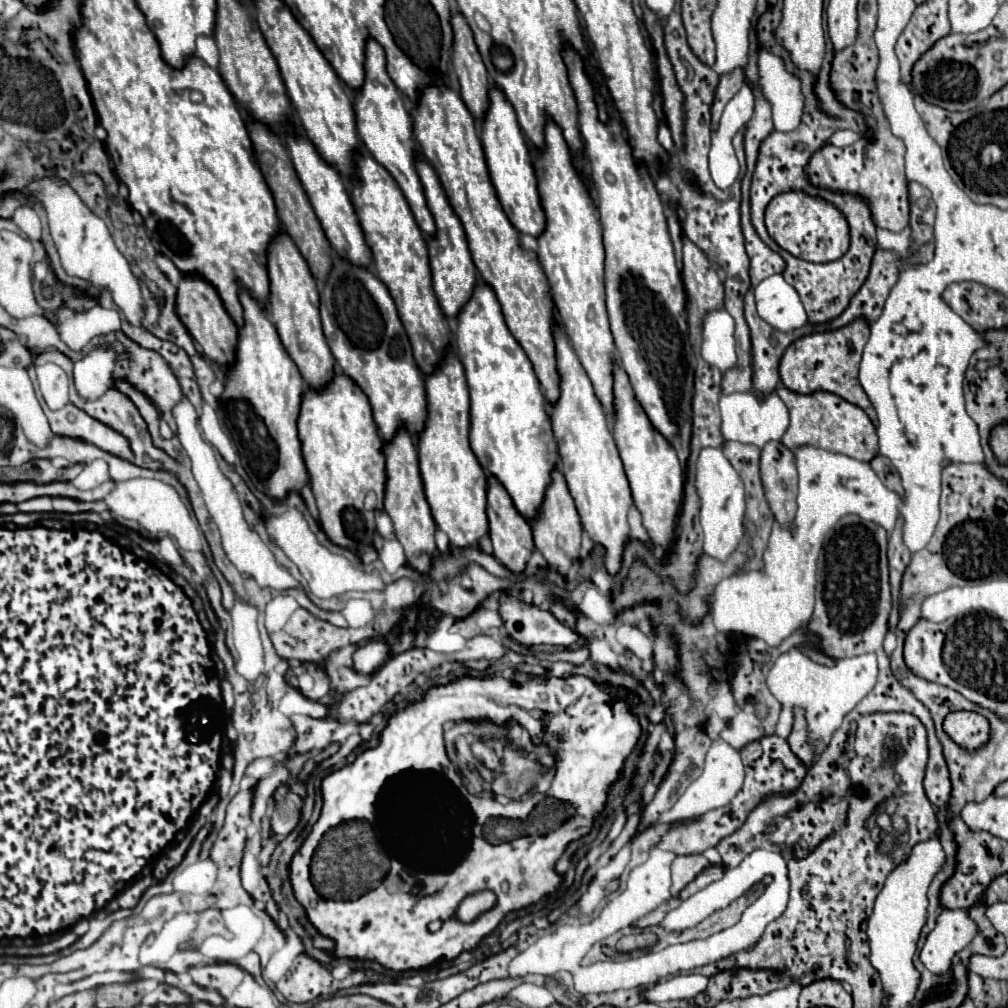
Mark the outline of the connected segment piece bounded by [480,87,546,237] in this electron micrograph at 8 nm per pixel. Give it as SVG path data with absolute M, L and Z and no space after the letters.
M490 89L490 109L480 123L480 137L484 145L484 155L490 171L490 179L494 183L494 189L498 193L498 199L504 207L504 213L508 215L510 223L524 235L540 237L546 229L546 215L540 203L538 193L538 177L534 171L532 155L528 141L516 121L516 113L512 105L506 101L500 89Z

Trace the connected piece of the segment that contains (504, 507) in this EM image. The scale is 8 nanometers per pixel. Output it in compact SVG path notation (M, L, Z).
M488 477L488 525L490 525L490 539L494 545L494 557L512 573L516 575L524 573L526 563L534 553L532 525L516 511L510 495L494 477Z

